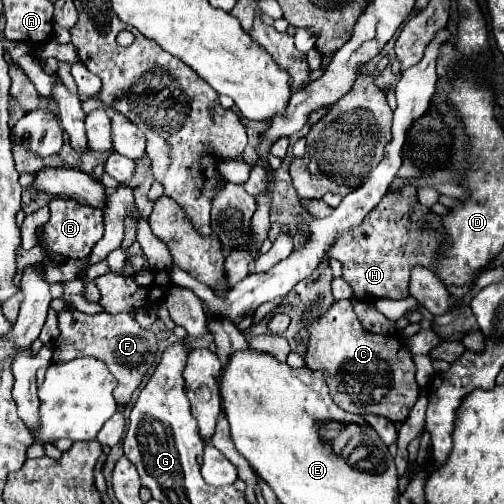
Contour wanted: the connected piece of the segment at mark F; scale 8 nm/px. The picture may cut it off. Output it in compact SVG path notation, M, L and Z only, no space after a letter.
M74 308L64 310L58 314L60 322L60 338L54 342L54 362L70 362L80 356L92 356L102 360L112 376L118 380L118 388L114 390L114 398L118 404L118 410L122 410L134 390L142 384L146 372L154 366L158 340L152 330L142 330L140 324L134 320L132 314L109 314L102 312L96 316L82 314Z

